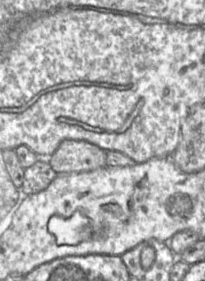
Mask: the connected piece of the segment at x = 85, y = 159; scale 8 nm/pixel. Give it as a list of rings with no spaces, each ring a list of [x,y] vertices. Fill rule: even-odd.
[[[64,140],[56,151],[47,155],[45,159],[48,159],[48,163],[57,174],[89,172],[106,167],[106,151],[83,140]]]

